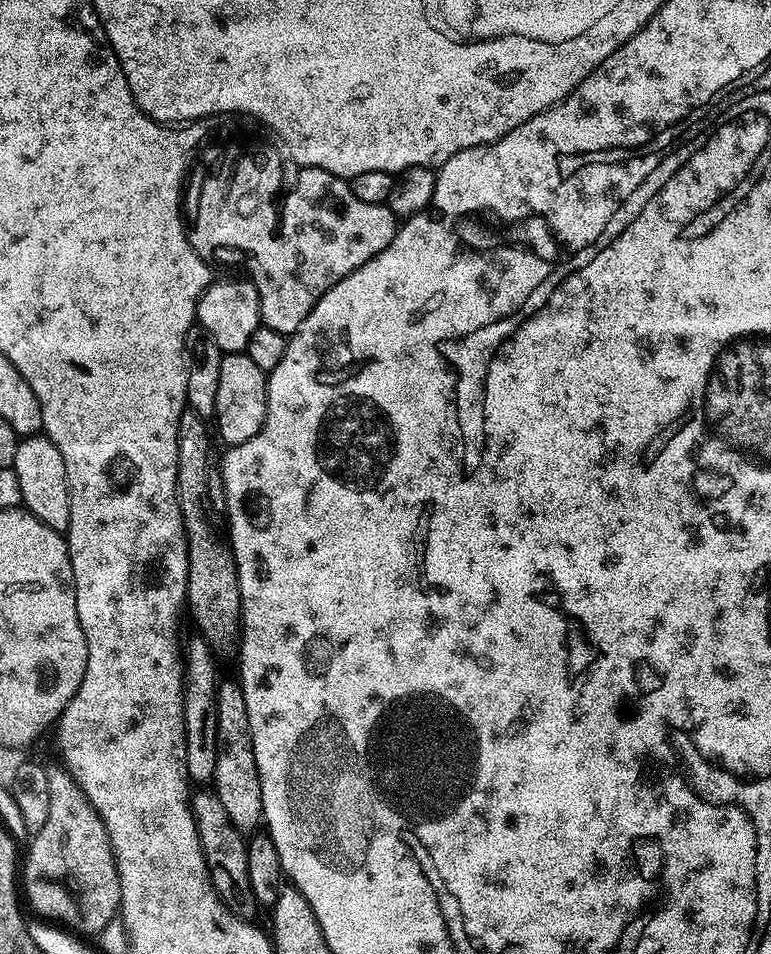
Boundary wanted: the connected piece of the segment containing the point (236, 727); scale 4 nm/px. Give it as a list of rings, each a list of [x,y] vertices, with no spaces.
[[[221,679],[216,685],[216,745],[218,762],[211,783],[216,797],[230,814],[230,822],[240,832],[253,833],[264,819],[262,786],[258,778],[258,762],[254,762],[254,742],[250,734],[250,718],[246,714],[246,694],[239,679]]]

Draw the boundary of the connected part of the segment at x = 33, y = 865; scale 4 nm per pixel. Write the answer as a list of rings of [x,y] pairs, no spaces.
[[[67,767],[48,768],[50,782],[50,810],[42,830],[31,837],[32,845],[28,848],[22,860],[22,892],[32,903],[37,917],[59,922],[65,929],[76,934],[92,932],[98,934],[111,919],[118,916],[120,911],[120,879],[116,856],[112,852],[112,843],[108,831],[98,810],[80,788],[75,777]]]

